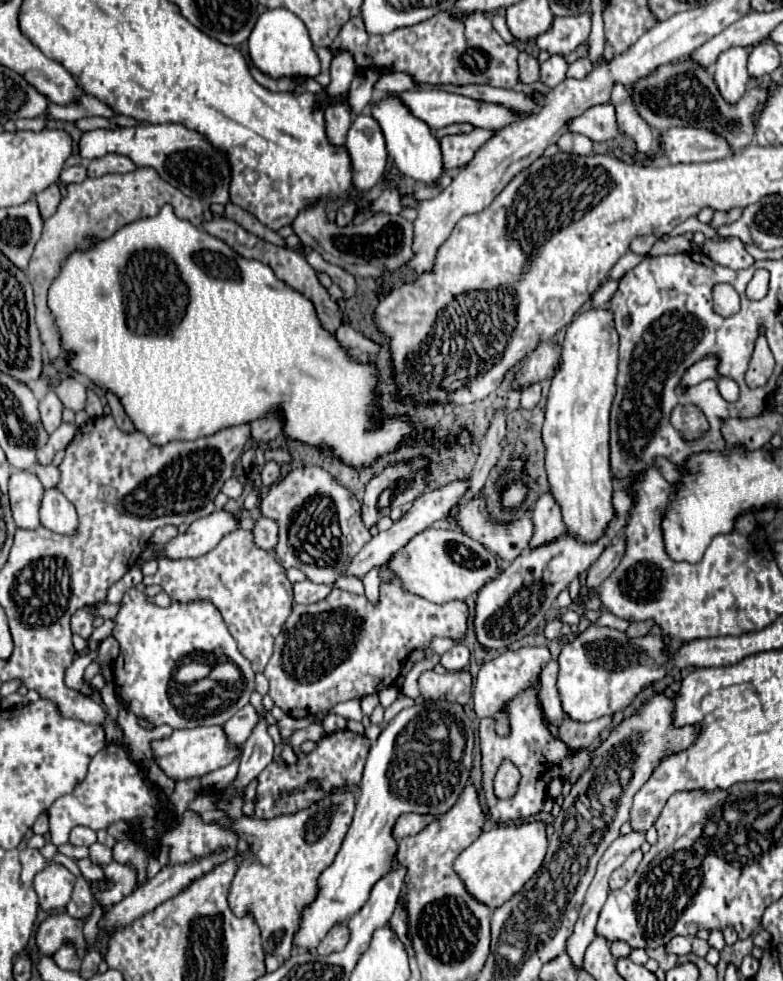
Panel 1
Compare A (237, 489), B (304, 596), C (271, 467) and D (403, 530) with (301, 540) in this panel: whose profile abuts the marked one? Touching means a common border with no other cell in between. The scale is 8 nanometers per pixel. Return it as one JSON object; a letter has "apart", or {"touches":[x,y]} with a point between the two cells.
{"A":"apart","B":{"touches":[318,582]},"C":{"touches":[274,483]},"D":{"touches":[356,554]}}

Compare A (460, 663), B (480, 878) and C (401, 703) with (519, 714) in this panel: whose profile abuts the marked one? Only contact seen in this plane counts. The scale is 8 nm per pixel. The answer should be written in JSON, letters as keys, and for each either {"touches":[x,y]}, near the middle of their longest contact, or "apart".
{"A":"apart","B":{"touches":[514,821]},"C":"apart"}

